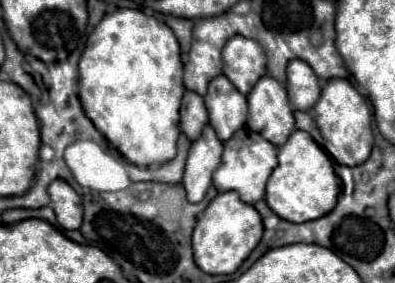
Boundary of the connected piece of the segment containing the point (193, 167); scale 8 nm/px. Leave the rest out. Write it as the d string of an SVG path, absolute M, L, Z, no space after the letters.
M205 126L201 138L191 144L189 158L183 174L183 188L187 190L189 202L201 202L207 188L211 186L213 172L221 166L223 142L217 138L211 126Z

